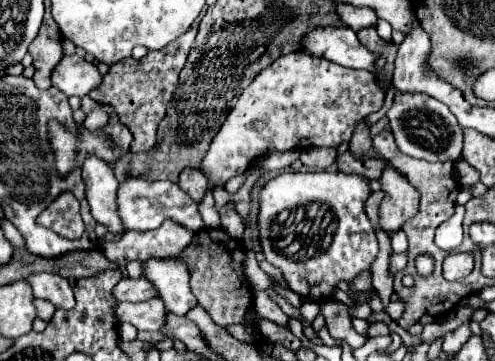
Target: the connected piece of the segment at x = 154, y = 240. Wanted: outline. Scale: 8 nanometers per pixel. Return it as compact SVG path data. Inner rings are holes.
M166 220L160 228L148 230L148 232L124 232L120 238L112 242L104 242L104 256L112 260L114 264L120 264L120 268L126 266L130 260L148 260L152 256L156 258L168 258L178 256L190 242L196 232L188 232L182 224L176 224L174 220Z

